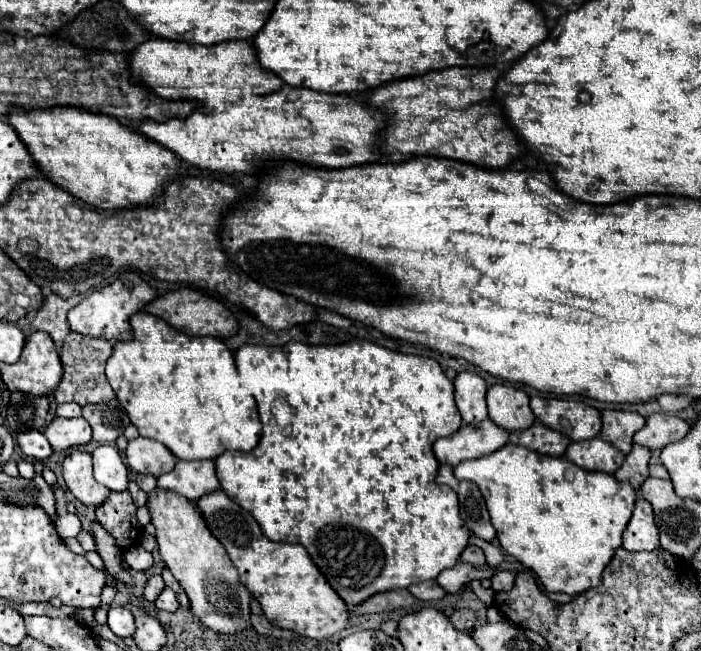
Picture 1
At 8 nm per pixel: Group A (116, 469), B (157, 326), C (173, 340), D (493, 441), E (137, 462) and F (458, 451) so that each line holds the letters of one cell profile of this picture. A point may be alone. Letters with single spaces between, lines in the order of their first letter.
A
B C
D F
E

